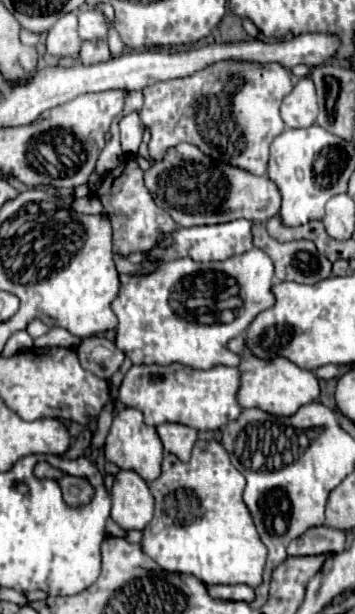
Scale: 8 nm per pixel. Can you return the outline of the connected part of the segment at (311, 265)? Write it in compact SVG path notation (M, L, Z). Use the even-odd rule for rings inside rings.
M256 224L254 230L254 246L264 250L274 262L276 278L292 280L300 284L316 284L320 280L330 278L332 262L322 256L310 240L296 242L276 242L268 236L264 224Z

